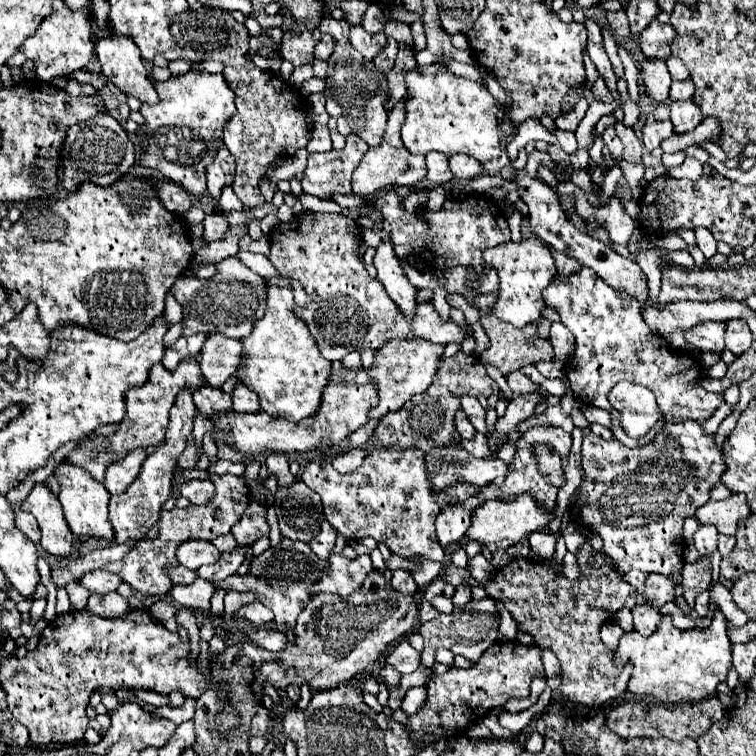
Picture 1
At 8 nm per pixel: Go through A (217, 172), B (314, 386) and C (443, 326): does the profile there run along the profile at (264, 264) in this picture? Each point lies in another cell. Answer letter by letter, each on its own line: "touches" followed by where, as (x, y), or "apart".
A: apart
B: touches (271, 277)
C: touches (274, 267)

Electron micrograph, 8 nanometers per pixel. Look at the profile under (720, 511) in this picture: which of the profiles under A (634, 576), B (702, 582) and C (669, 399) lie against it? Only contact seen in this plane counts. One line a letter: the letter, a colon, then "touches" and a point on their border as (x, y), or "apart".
A: touches (700, 506)
B: apart
C: apart

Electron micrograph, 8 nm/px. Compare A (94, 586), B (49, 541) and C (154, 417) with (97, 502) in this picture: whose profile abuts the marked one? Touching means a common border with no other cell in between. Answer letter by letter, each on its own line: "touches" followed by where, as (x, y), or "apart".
A: apart
B: touches (65, 518)
C: touches (84, 469)

